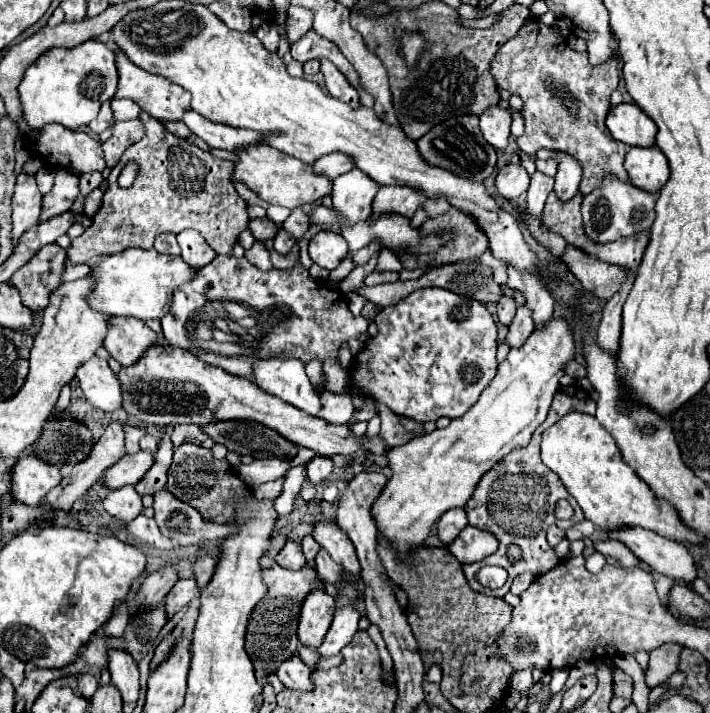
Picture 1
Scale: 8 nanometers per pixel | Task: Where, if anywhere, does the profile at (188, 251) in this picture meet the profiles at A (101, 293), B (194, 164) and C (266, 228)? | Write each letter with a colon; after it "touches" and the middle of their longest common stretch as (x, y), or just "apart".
A: touches (186, 264)
B: touches (200, 236)
C: apart

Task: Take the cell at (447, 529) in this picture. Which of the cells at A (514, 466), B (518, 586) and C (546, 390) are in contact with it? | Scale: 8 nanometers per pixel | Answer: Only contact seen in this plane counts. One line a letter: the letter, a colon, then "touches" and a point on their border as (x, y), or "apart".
A: touches (466, 515)
B: apart
C: touches (446, 511)

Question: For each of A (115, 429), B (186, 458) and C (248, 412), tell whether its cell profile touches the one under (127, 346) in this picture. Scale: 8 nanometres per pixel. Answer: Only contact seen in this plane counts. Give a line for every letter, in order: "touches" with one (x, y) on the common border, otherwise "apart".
A: apart
B: apart
C: touches (143, 353)

